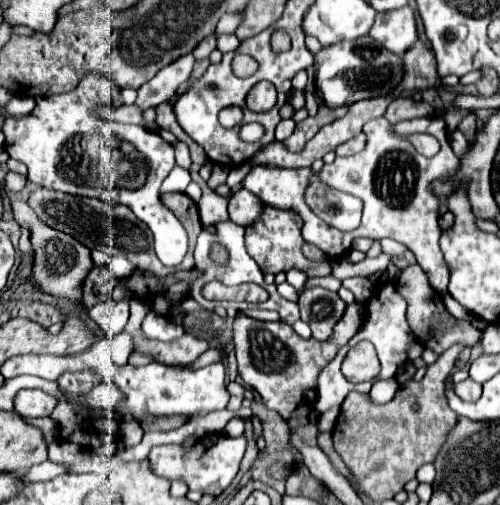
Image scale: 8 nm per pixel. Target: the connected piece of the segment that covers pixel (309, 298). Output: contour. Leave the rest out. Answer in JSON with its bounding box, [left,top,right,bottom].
[299,288,347,340]

